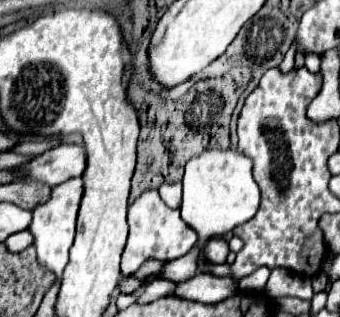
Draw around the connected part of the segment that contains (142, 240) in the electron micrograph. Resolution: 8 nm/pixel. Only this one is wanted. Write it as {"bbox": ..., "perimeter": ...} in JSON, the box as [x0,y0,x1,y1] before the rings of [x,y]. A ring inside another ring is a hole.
{"bbox":[121,190,199,276],"perimeter":[[[145,190],[137,200],[129,204],[129,240],[127,248],[123,254],[123,266],[121,274],[123,276],[133,276],[145,260],[153,258],[159,262],[171,262],[183,254],[187,254],[195,244],[199,236],[189,228],[183,220],[179,210],[169,208],[157,190]]]}

